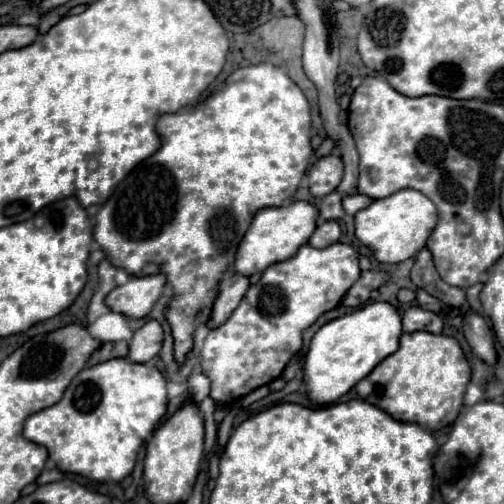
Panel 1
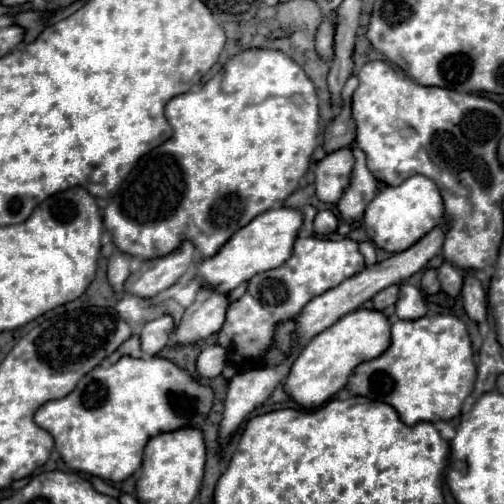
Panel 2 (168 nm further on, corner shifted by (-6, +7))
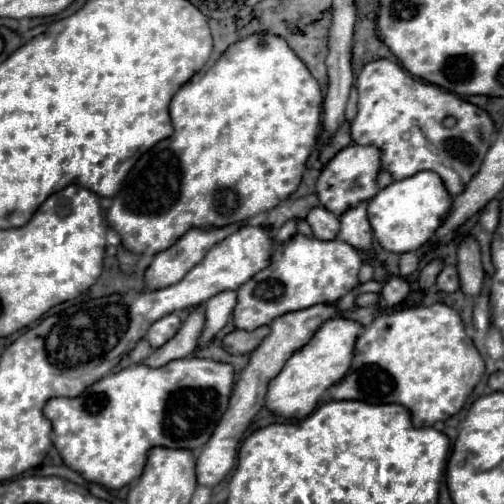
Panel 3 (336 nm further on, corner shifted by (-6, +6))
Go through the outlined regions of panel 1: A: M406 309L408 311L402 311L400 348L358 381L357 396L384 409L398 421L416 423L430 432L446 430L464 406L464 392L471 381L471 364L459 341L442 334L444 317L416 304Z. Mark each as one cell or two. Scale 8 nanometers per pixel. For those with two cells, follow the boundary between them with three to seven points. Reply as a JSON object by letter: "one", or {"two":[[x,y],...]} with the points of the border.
{"A":{"two":[[403,332],[426,330],[441,334]]}}

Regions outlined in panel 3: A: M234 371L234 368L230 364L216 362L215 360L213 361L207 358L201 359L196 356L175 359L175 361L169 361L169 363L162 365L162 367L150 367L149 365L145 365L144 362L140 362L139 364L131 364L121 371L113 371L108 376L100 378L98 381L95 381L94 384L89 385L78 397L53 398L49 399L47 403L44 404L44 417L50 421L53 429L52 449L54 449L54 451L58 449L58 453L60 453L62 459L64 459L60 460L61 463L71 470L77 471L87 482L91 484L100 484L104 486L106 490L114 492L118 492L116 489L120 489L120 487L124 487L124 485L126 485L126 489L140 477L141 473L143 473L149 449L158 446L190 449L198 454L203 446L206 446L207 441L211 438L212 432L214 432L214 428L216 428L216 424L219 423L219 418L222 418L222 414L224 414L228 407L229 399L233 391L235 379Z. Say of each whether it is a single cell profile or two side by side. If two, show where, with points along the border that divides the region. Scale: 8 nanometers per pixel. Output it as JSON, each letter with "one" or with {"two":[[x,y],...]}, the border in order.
{"A":"one"}

